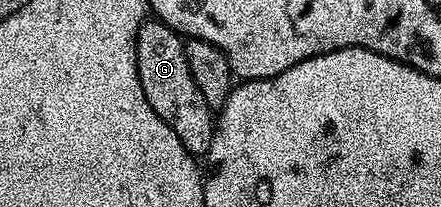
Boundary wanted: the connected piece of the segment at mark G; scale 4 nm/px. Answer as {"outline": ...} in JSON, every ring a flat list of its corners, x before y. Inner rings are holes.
{"outline":[[163,21,142,22,135,44,139,84,143,84,143,96,147,96,147,104,151,104,151,108,155,108,157,115,169,125,171,132,179,136,183,148,187,148,187,152,194,156,205,156,211,148,215,114,195,84,191,68,187,68,185,43,186,39]]}

